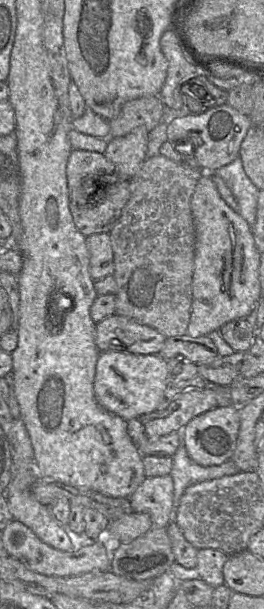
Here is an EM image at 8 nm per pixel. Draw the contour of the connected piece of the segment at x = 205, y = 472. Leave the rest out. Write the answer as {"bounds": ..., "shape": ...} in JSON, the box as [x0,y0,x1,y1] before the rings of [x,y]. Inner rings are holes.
{"bounds":[170,431,240,512],"shape":[[[177,431],[176,433],[179,436],[179,445],[172,456],[173,465],[170,473],[174,483],[174,512],[184,491],[189,486],[203,481],[235,475],[240,472],[238,467],[231,460],[228,460],[221,465],[207,467],[196,464],[187,454],[184,445],[184,432]]]}

